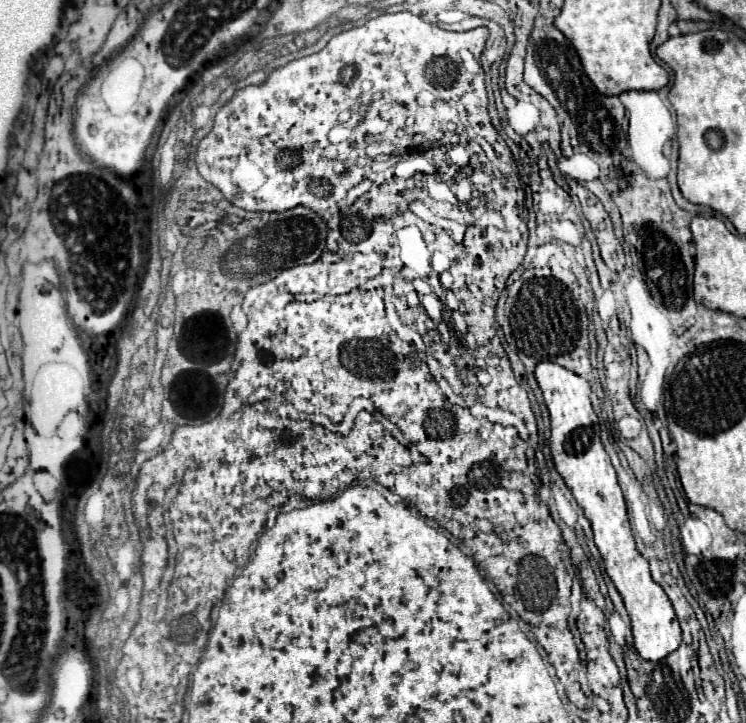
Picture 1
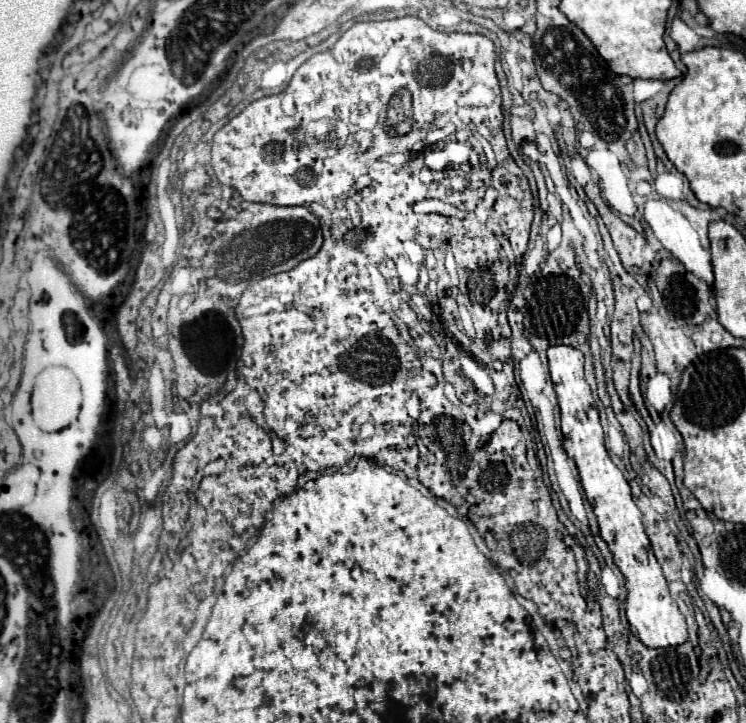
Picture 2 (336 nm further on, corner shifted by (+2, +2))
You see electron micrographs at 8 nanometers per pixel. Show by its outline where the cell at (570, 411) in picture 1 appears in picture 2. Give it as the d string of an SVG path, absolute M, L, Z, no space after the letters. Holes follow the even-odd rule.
M561 344L561 346L549 346L547 358L549 358L549 372L555 384L555 394L561 410L563 448L579 468L585 496L599 520L601 538L607 542L615 558L615 564L625 576L625 586L629 592L625 600L625 612L627 612L629 626L633 632L637 632L639 640L647 648L679 646L687 640L685 616L679 612L677 602L671 598L667 590L667 580L651 550L649 538L641 522L641 510L631 498L631 488L623 472L609 458L609 452L605 448L599 410L591 396L591 388L583 378L583 354L577 348Z

